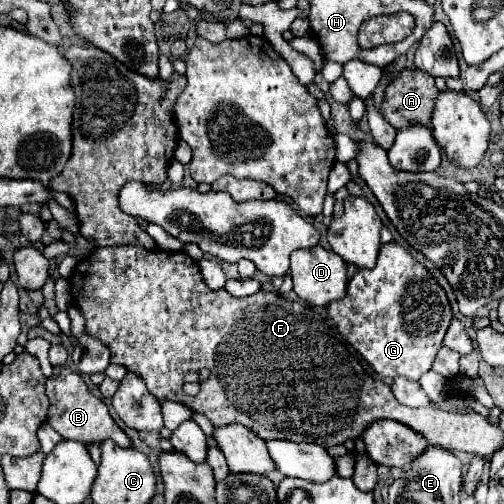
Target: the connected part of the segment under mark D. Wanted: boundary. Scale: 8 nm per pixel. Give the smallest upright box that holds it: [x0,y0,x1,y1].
[290,246,348,306]

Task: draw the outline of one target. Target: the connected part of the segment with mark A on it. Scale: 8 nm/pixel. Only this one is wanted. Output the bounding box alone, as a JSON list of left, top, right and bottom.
[380,70,438,130]

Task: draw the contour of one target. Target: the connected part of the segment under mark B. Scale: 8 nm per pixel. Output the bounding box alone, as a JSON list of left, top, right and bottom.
[46,368,132,448]

